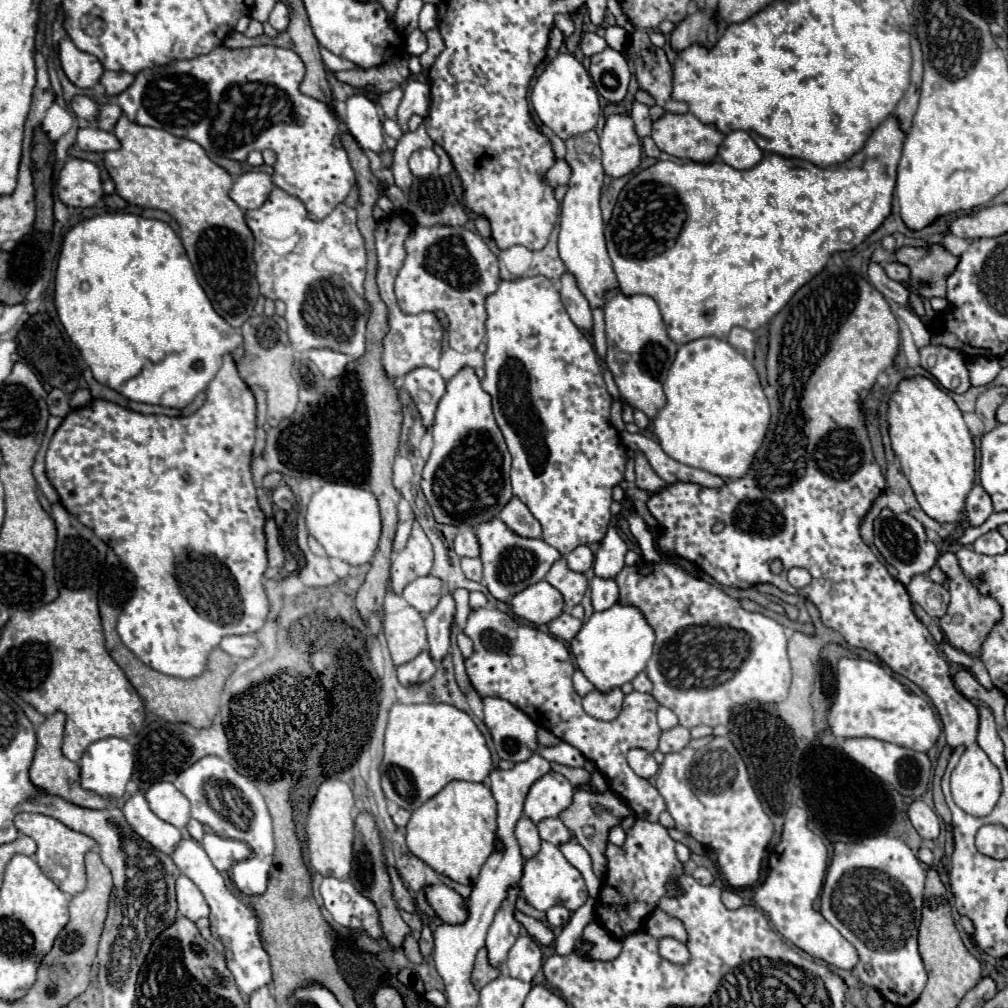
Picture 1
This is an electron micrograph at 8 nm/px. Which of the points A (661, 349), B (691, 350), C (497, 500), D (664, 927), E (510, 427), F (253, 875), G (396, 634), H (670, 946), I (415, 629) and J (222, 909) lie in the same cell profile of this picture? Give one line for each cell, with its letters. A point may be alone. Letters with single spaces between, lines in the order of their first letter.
A
B
C
D
E
F
G I
H
J

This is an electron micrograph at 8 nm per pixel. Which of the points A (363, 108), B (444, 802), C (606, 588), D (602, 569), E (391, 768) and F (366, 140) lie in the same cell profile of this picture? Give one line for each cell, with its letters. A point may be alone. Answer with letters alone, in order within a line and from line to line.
A F
B
C
D
E

